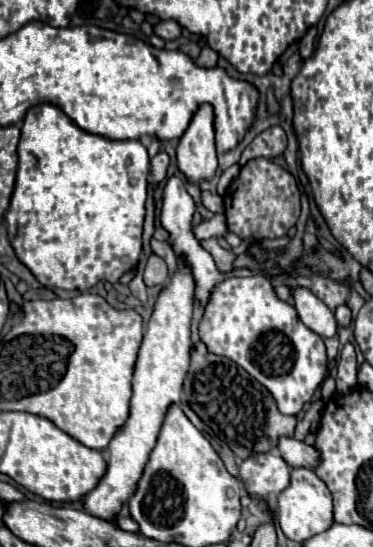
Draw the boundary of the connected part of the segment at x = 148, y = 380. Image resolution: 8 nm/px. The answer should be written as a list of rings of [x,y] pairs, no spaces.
[[[185,263],[179,265],[177,273],[171,277],[171,283],[161,291],[153,315],[149,319],[139,357],[133,373],[133,397],[131,413],[127,423],[115,433],[105,451],[107,473],[101,477],[99,485],[89,491],[85,499],[85,509],[101,519],[113,521],[123,501],[127,501],[137,487],[137,481],[143,473],[143,467],[149,459],[151,449],[157,443],[163,419],[173,403],[181,401],[183,379],[189,371],[189,349],[191,349],[191,313],[193,313],[193,277]]]

